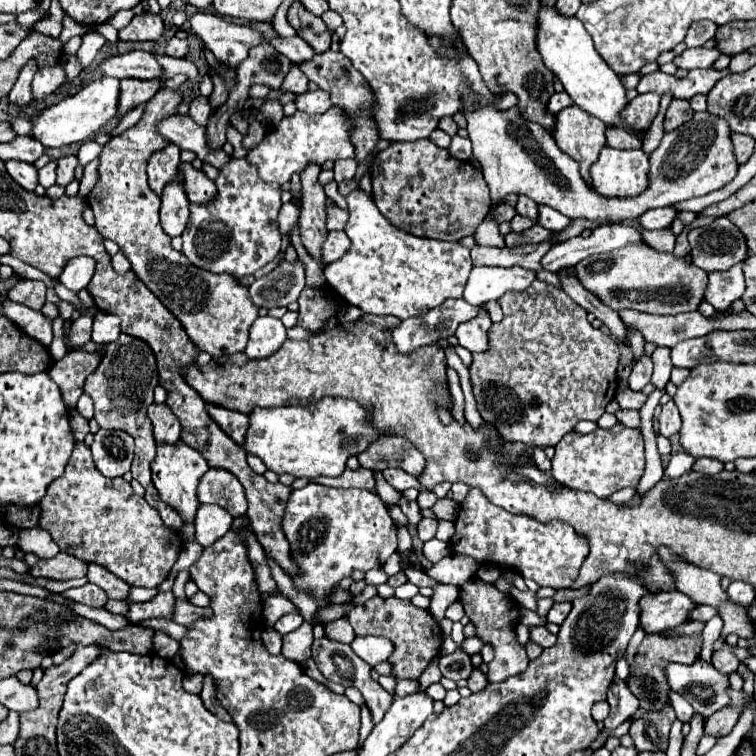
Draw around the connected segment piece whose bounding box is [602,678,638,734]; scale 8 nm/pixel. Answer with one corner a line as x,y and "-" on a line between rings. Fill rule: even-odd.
614,678
610,690
608,690
608,704
610,704
610,714
604,720
604,728
602,732
612,732
616,730
628,716
632,716
638,710
638,698
634,698
634,694
630,694
630,688
626,686
626,682

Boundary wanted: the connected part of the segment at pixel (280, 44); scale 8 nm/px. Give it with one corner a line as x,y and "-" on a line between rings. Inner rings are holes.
294,36
294,38
274,38
272,40
272,46
284,54
290,62
294,64
302,64
302,62
308,62
310,58
314,58
314,50
300,38
300,36

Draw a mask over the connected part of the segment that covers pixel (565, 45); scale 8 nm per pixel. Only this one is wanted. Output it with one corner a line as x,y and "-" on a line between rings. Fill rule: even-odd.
544,6
538,10
538,52
544,60
544,64
556,74
556,78
562,82
564,90
570,94
570,98
586,112
594,114
608,126
618,126
618,114
626,106
626,90
620,82
620,76
610,70
610,66
596,54
592,46
592,38
582,26
578,18
564,18
564,14
558,14
556,6

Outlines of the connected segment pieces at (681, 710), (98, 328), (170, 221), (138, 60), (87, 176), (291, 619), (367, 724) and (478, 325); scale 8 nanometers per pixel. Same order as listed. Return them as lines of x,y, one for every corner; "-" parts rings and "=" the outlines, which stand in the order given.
670,690
670,704
674,706
674,710
676,710
676,716
682,720
682,722
690,722
690,718
692,718
692,706
678,694
678,692
674,692
674,690
=
98,312
94,316
94,330
92,330
92,338
96,342
102,342
98,338
104,338
104,342
114,342
120,336
120,320
112,314
106,312
=
176,174
174,182
168,182
162,190
162,208
160,208
160,222
164,232
174,238
180,236
190,218
190,200
182,188
182,176
=
134,50
134,52
126,52
126,54
116,54
116,56
108,56
98,64
100,72
104,76
112,76
112,78
158,78
158,80
166,80
160,64
156,62
156,58
144,50
=
98,158
91,161
84,167
83,177
80,180
80,187
78,194
82,197
88,196
90,190
95,186
98,181
=
286,614
274,624
274,630
280,632
280,634
288,634
288,632
296,630
300,624
302,624
302,616
300,614
=
362,704
362,728
360,728
360,746
362,746
362,742
364,742
366,734
368,734
372,728
374,728
374,722
372,722
372,718
370,718
370,708
368,708
366,704
=
480,306
478,318
472,318
470,322
462,322
456,330
456,338
460,346
464,346
470,352
484,352
488,350
488,328
492,326
492,320
488,312

